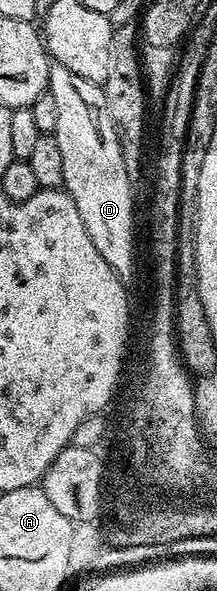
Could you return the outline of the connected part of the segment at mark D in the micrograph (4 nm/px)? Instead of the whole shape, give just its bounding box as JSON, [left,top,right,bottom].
[48,64,135,279]

